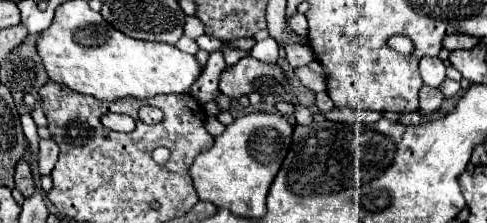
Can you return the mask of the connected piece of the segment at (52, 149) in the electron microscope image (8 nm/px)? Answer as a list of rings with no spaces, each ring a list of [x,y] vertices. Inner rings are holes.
[[[45,138],[39,142],[39,170],[41,174],[51,174],[55,162],[59,156],[59,146],[55,144],[55,140]]]

